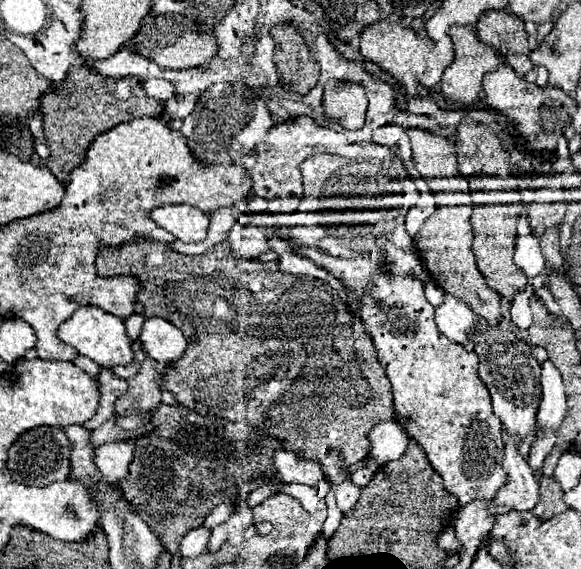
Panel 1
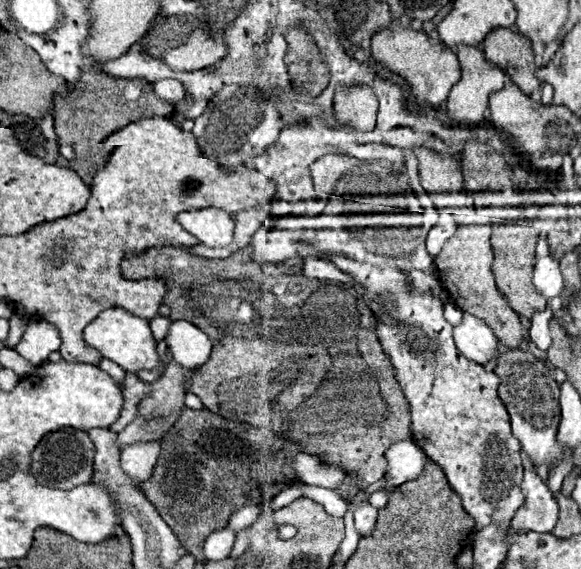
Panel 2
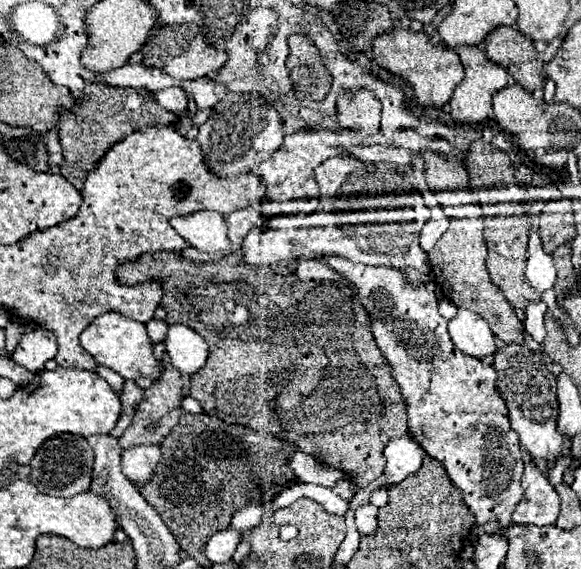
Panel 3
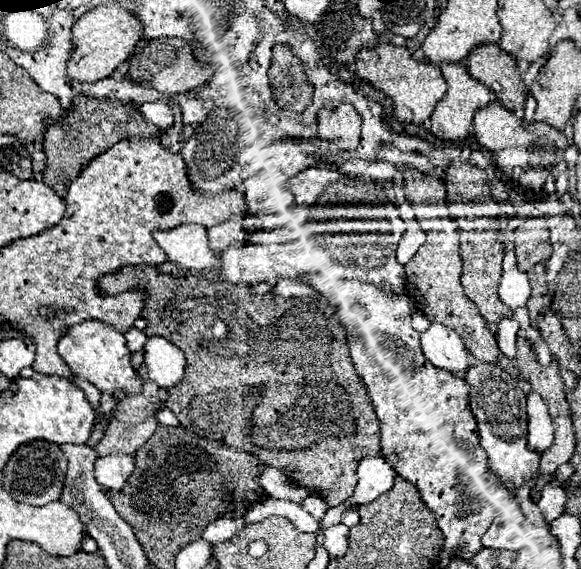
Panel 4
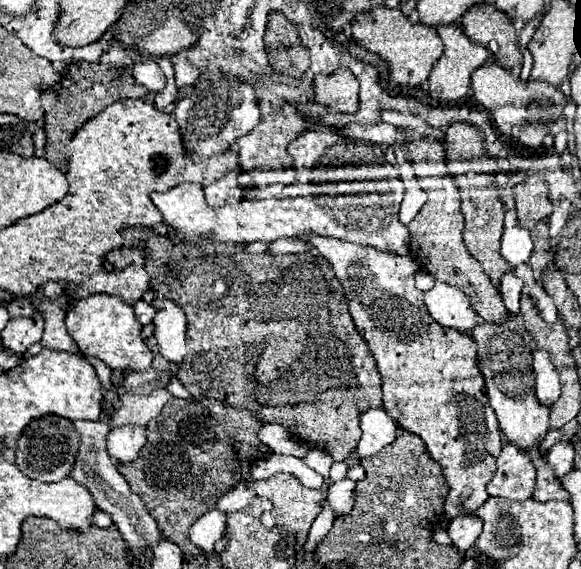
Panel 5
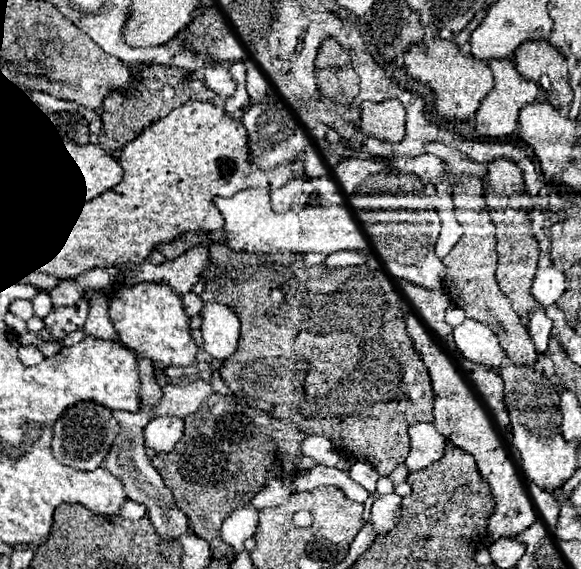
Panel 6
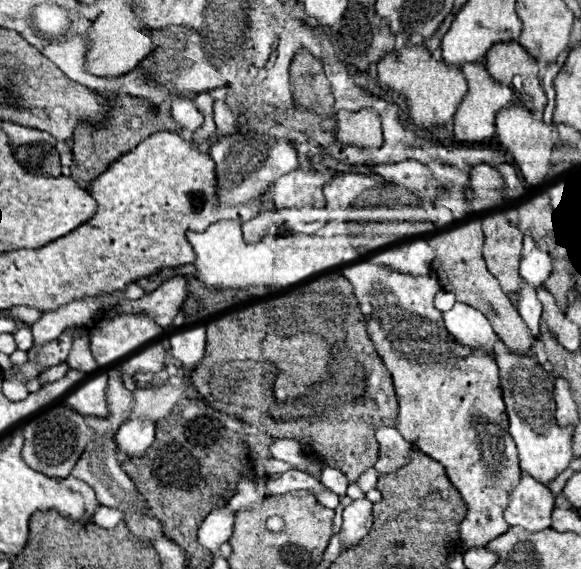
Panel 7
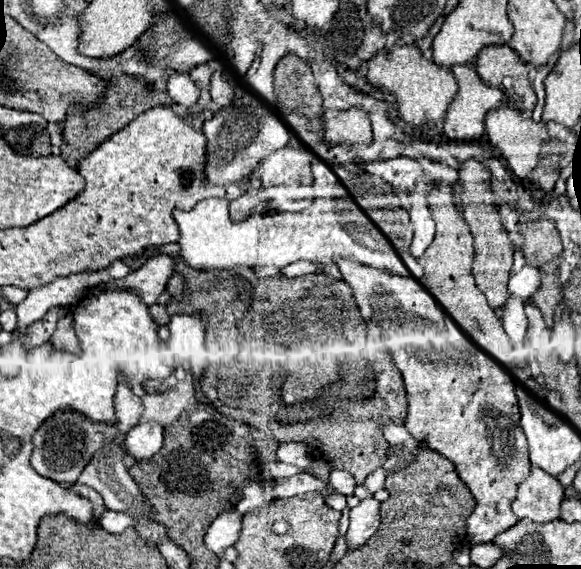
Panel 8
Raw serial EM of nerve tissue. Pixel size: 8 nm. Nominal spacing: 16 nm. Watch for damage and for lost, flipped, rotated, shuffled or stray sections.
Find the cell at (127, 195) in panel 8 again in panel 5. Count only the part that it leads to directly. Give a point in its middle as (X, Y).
(114, 163)

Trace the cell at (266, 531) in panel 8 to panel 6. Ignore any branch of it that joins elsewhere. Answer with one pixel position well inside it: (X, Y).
(297, 557)

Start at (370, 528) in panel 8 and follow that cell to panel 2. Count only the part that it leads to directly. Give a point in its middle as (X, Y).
(365, 516)

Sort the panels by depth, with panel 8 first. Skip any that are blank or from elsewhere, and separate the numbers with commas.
8, 7, 6, 5, 4, 3, 2, 1

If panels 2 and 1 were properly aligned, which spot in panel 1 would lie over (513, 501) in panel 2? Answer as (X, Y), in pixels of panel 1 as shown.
(495, 480)

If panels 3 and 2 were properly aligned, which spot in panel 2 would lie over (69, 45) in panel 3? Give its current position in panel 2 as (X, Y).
(68, 34)

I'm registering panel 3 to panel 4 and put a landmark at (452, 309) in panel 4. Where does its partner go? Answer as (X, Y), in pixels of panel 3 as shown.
(478, 294)

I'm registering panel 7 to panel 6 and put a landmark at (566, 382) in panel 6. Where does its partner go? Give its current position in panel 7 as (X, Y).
(559, 368)

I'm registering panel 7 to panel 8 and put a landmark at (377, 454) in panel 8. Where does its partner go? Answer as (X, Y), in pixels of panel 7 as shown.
(368, 454)

